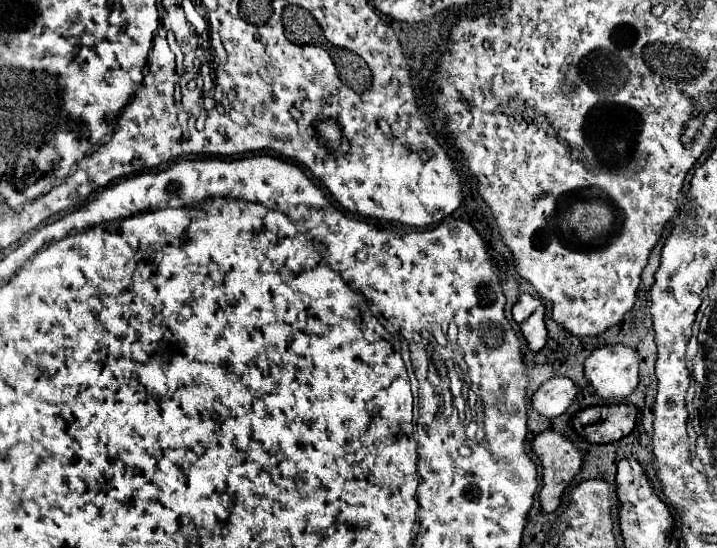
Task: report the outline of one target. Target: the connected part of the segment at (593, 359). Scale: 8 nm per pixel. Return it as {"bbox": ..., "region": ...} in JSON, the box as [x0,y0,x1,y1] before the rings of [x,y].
{"bbox":[584,345,638,399],"region":[[[626,345],[594,349],[584,361],[584,377],[602,399],[626,399],[638,385],[638,355]]]}

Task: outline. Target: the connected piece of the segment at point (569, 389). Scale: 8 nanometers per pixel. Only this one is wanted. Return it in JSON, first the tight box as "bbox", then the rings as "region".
{"bbox":[532,377,578,417],"region":[[[552,377],[532,395],[532,407],[544,417],[558,417],[574,403],[576,395],[578,389],[568,377]]]}

